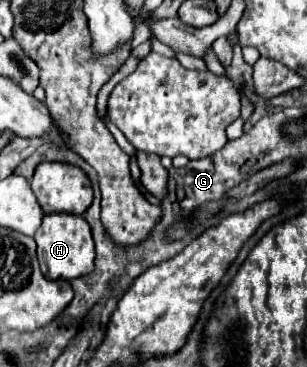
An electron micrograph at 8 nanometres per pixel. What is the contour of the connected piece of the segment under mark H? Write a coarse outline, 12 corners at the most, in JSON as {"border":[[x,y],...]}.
{"border":[[45,214],[34,240],[48,280],[94,270],[83,217]]}

